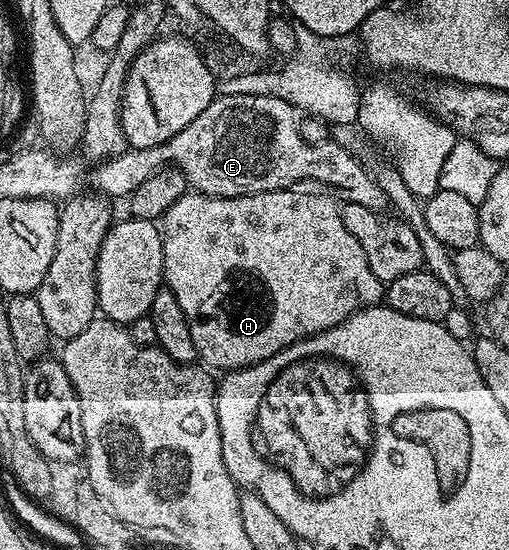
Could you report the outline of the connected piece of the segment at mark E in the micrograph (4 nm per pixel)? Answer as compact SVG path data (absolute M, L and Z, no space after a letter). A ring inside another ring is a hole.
M219 95L209 103L209 107L205 107L205 111L201 111L201 115L197 115L197 119L193 119L193 123L189 123L189 127L177 131L177 135L173 135L165 143L152 149L128 148L123 154L98 162L92 168L95 170L91 173L91 189L107 199L127 199L156 169L170 167L181 170L188 186L206 197L248 197L269 191L293 189L302 186L302 181L316 181L319 184L316 186L326 187L328 190L343 189L344 202L361 203L361 207L376 211L386 210L387 197L383 194L382 187L367 174L366 167L334 139L318 142L316 145L306 142L301 137L299 122L295 106L288 101L265 95Z

